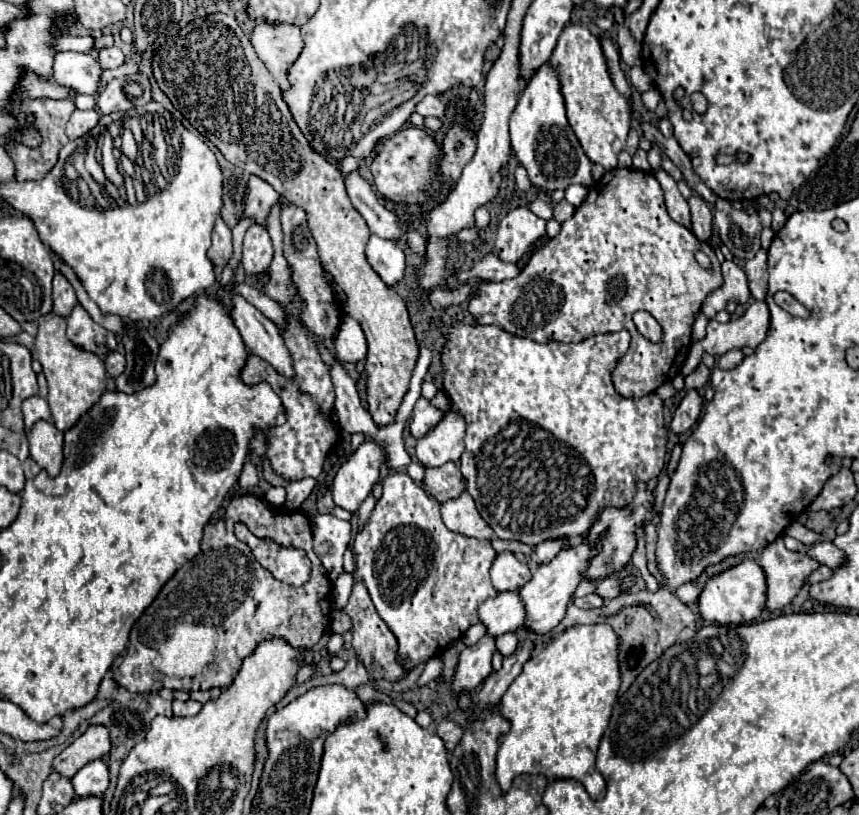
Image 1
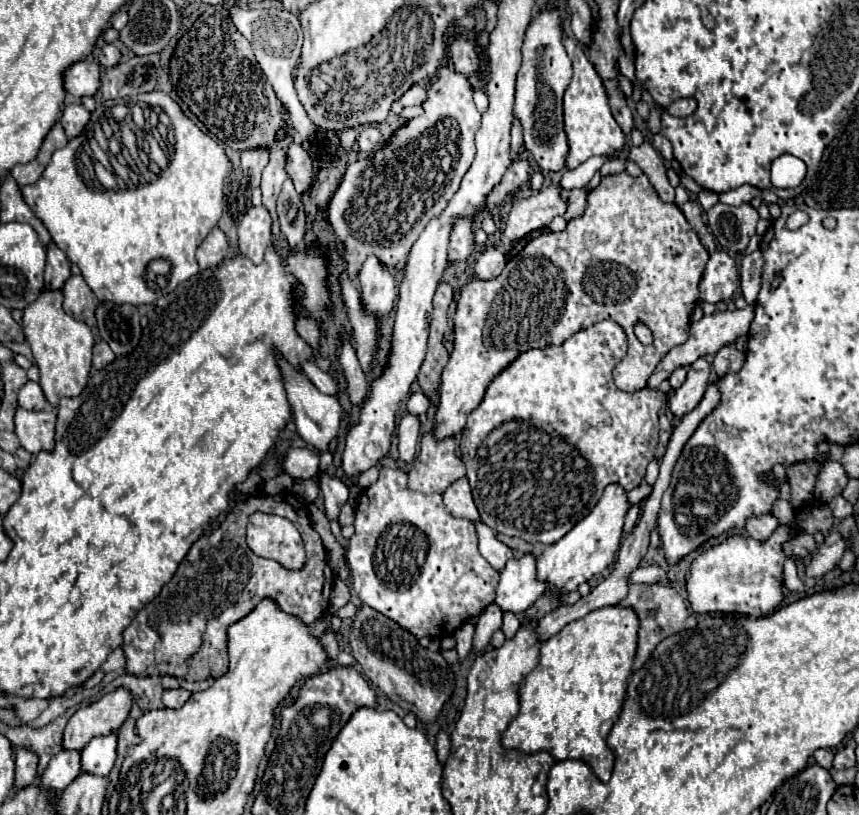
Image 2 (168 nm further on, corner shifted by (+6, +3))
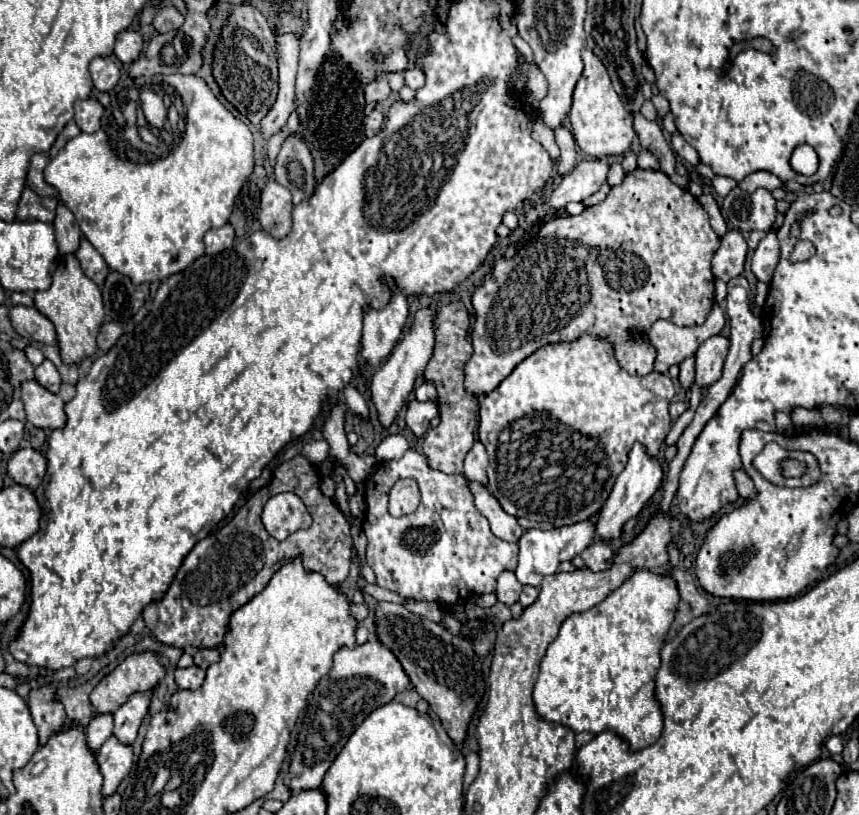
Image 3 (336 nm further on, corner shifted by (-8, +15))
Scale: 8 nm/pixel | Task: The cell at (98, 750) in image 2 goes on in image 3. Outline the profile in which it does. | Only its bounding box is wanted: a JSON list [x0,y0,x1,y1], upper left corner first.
[113,690,151,744]

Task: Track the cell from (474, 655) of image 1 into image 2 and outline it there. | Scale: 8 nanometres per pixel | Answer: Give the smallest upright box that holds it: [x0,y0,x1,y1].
[471,604,503,654]

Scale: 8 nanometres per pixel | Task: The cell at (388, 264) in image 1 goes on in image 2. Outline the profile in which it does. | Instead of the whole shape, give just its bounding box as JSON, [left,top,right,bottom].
[359,256,397,318]

